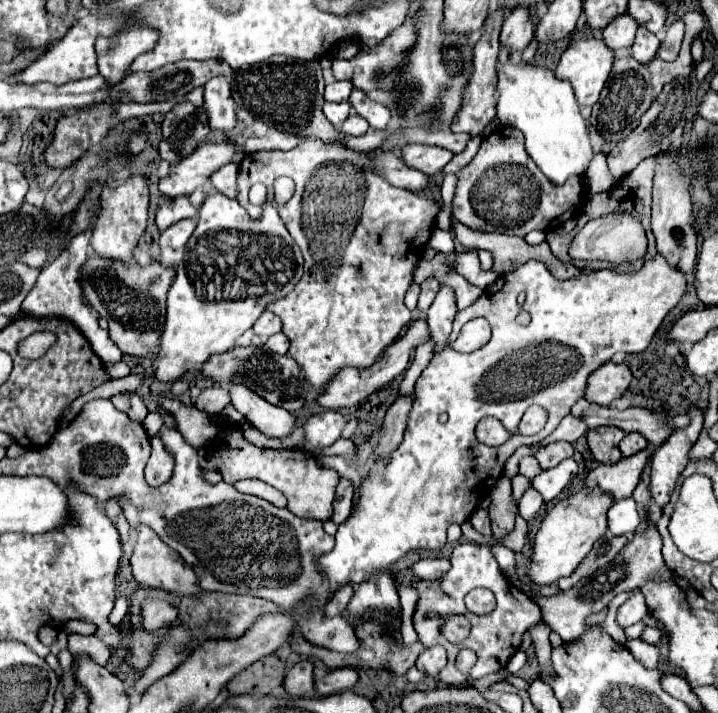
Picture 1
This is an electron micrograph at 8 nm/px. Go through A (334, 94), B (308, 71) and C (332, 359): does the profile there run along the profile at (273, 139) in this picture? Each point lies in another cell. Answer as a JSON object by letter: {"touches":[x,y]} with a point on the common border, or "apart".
{"A":"apart","B":{"touches":[285,132]},"C":{"touches":[274,149]}}

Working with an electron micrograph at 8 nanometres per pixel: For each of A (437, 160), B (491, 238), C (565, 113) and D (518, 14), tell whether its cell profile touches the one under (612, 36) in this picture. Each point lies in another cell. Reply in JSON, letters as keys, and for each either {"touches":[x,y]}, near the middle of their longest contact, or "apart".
{"A":"apart","B":"apart","C":"apart","D":"apart"}

